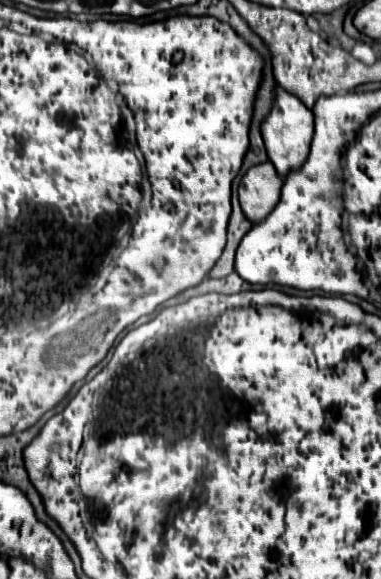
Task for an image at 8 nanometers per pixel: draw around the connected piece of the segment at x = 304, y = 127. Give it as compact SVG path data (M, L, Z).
M275 86L275 100L267 118L261 124L261 134L263 134L269 160L273 162L277 172L285 176L291 172L291 168L301 166L307 158L307 150L313 138L313 114L295 94Z

